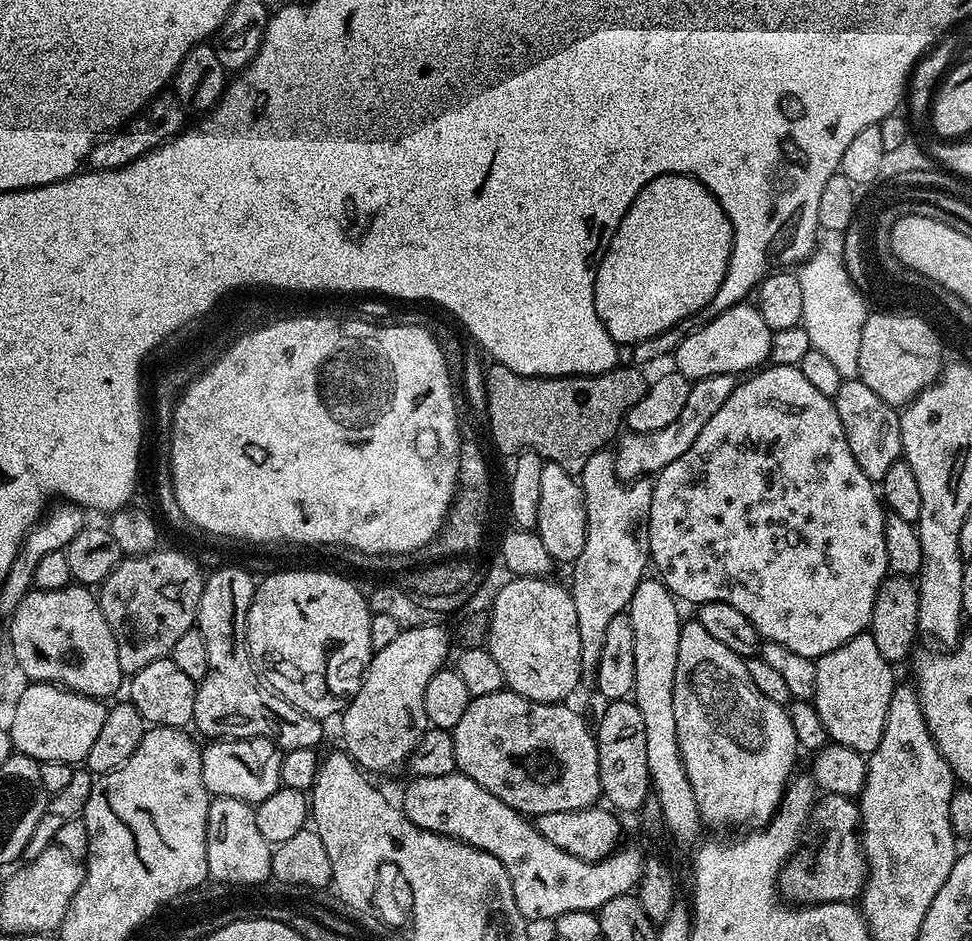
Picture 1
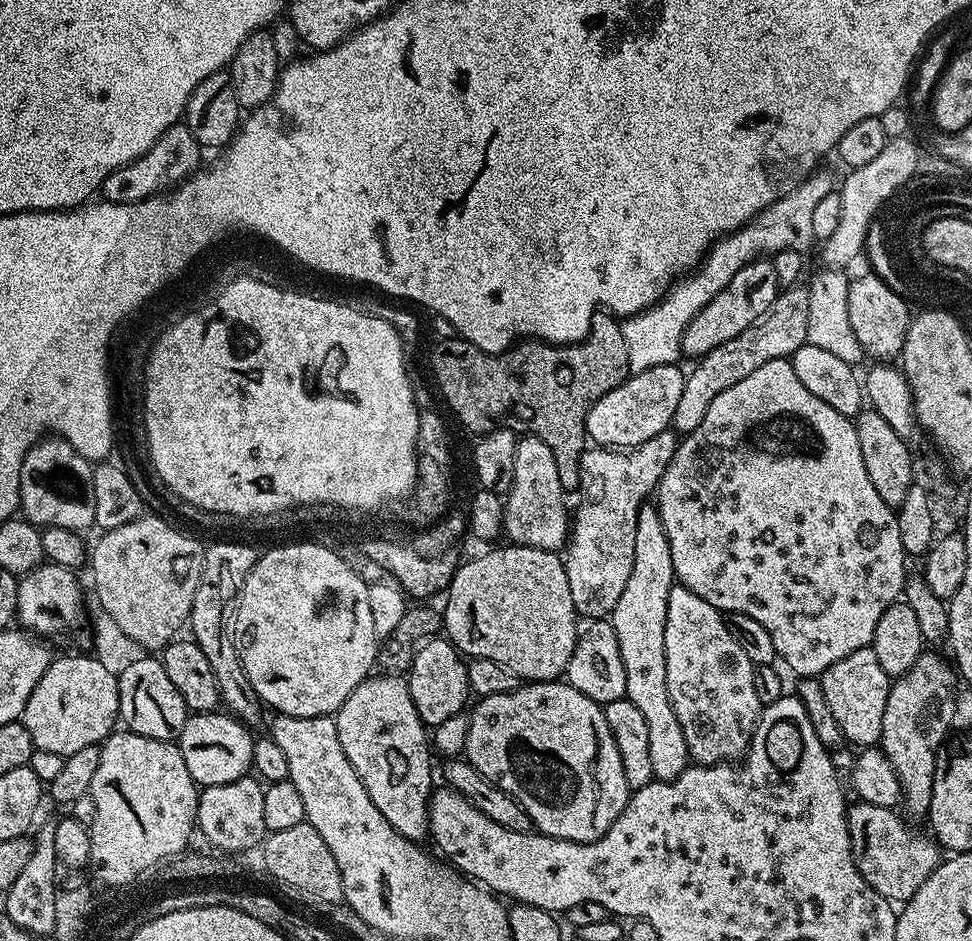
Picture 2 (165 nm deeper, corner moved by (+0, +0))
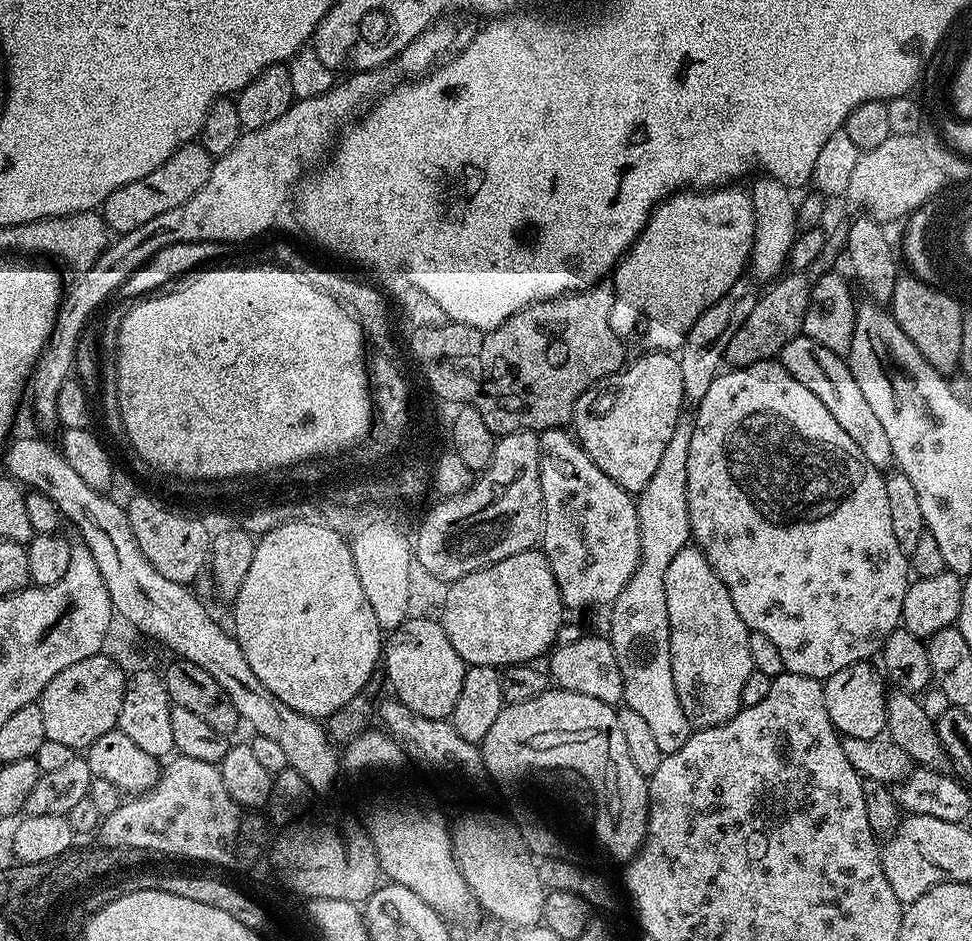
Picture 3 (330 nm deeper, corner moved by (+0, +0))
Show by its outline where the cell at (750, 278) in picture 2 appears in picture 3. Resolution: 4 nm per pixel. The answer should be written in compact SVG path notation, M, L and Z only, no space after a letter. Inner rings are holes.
M759 178L752 184L752 246L750 272L757 281L772 282L785 271L789 263L792 244L798 239L796 228L797 201L791 200L787 184L774 178ZM752 268L752 271L751 271Z

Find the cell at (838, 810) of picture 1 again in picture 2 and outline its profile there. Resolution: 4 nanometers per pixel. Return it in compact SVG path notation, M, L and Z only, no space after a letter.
M852 802L848 805L848 829L852 851L858 854L860 876L874 886L882 898L907 902L914 898L918 886L922 886L922 882L926 882L926 878L930 878L932 871L939 866L942 849L931 835L923 836L915 832L910 825L903 824L896 814L890 808Z

